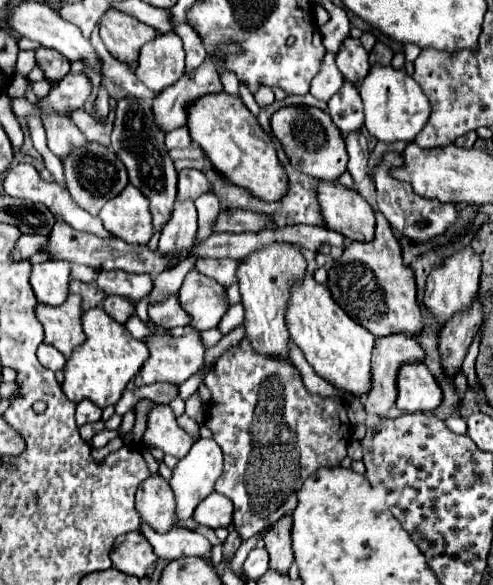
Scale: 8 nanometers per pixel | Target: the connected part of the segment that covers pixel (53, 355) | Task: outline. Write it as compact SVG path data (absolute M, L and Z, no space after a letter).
M41 344L39 350L37 350L37 356L39 356L39 362L41 362L45 368L53 370L53 372L63 370L63 366L65 366L65 356L63 356L57 348L53 348L53 346L49 346L49 344Z

